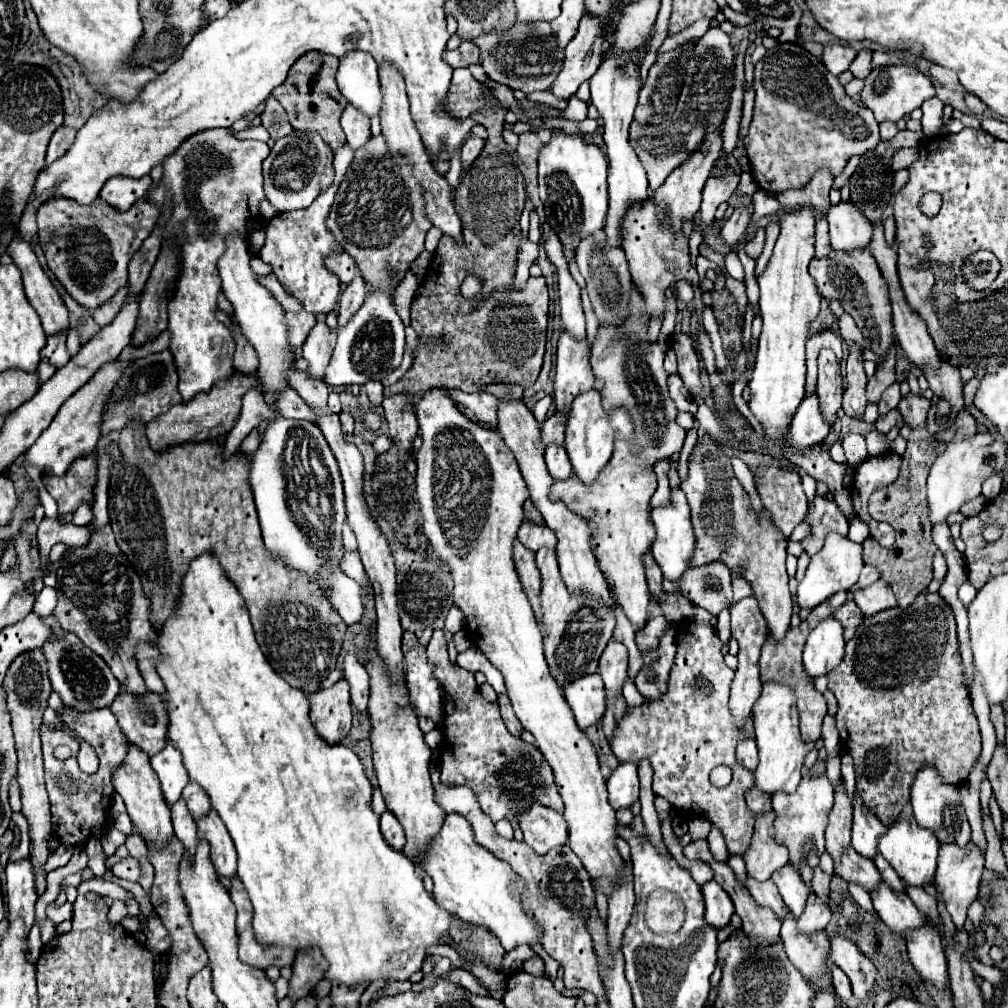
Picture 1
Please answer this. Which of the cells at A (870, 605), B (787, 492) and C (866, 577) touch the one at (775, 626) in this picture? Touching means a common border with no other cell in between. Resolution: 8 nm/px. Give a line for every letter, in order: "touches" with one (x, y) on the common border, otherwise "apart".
A: apart
B: touches (775, 525)
C: apart

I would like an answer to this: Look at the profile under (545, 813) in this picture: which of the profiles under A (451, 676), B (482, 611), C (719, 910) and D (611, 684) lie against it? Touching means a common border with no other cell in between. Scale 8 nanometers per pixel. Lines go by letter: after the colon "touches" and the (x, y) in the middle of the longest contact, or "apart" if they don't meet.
A: touches (541, 805)
B: touches (567, 827)
C: apart
D: apart

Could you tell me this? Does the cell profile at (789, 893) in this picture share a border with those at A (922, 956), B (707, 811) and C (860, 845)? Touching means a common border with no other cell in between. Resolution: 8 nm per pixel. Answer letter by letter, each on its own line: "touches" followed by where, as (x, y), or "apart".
A: apart
B: apart
C: apart

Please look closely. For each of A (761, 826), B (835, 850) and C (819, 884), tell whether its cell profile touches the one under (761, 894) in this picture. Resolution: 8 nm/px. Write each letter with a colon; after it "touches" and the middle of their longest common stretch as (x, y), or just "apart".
A: touches (758, 879)
B: apart
C: apart

